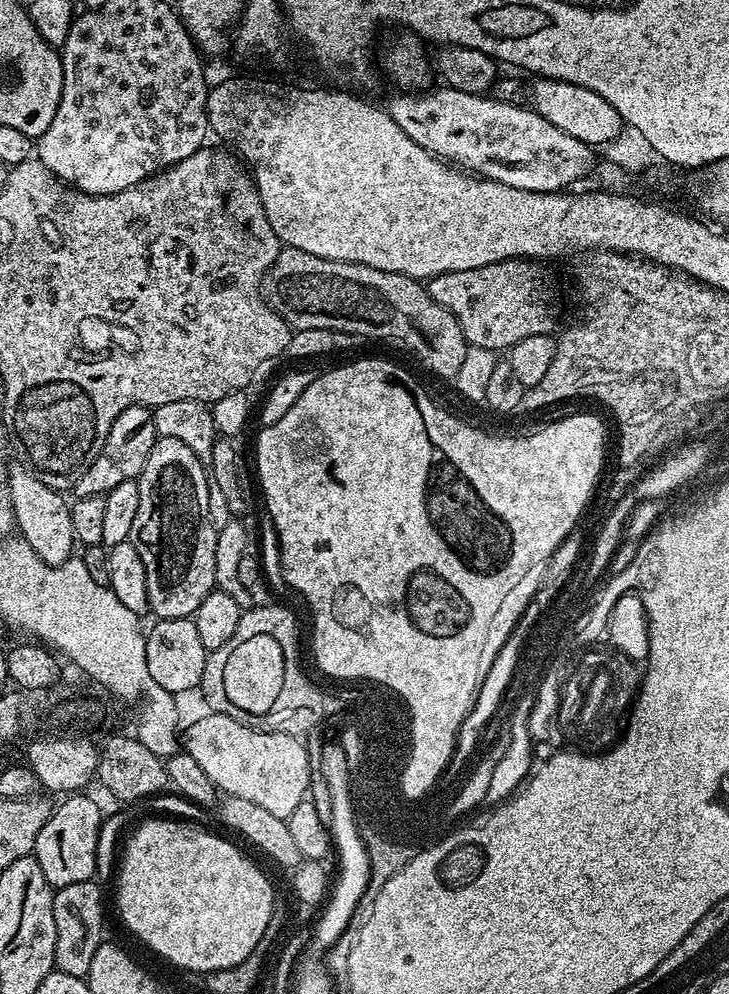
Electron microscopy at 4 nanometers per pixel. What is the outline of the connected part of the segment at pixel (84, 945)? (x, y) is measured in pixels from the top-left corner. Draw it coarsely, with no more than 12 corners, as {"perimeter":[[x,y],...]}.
{"perimeter":[[95,879],[55,889],[54,958],[87,977],[105,939]]}

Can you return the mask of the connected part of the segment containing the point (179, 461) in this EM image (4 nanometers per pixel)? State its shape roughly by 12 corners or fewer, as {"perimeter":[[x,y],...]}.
{"perimeter":[[161,436],[130,537],[148,612],[195,617],[216,588],[209,473]]}

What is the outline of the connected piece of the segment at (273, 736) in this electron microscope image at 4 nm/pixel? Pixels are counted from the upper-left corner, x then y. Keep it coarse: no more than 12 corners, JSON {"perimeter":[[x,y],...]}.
{"perimeter":[[209,711],[183,751],[221,793],[287,821],[310,792],[304,740]]}

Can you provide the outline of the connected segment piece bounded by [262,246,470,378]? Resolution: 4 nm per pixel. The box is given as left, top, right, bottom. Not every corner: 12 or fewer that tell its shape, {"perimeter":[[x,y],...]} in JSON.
{"perimeter":[[284,246],[265,304],[455,378],[470,347],[421,281]]}

